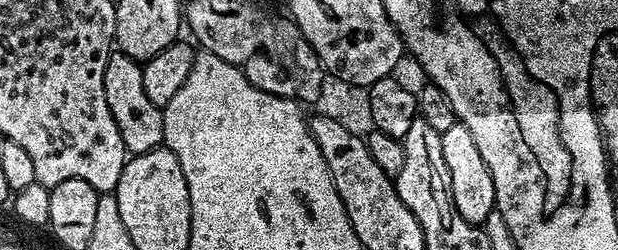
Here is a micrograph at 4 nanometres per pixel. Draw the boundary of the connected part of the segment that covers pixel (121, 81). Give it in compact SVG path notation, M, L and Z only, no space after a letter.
M118 49L112 50L105 65L105 101L109 101L109 113L113 113L113 121L117 121L117 133L121 133L121 141L131 155L140 155L163 143L163 108L149 101L142 72L140 60Z

